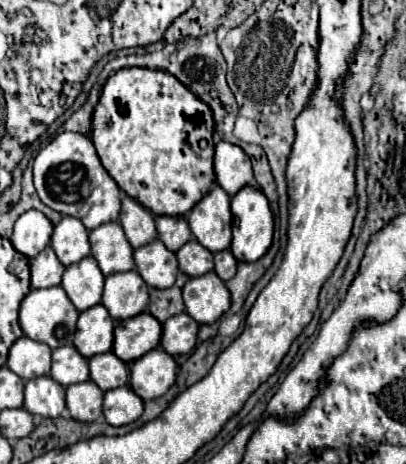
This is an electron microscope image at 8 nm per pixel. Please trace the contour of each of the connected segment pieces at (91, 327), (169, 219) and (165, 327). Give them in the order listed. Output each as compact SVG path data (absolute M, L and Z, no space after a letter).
M96 304L84 312L80 312L76 324L74 346L84 358L92 358L96 354L104 354L112 350L112 330L114 320L102 304Z
M156 216L156 230L158 238L172 252L176 252L192 238L188 222L182 216Z
M176 314L162 324L162 338L160 348L170 356L188 354L196 344L198 324L188 314Z

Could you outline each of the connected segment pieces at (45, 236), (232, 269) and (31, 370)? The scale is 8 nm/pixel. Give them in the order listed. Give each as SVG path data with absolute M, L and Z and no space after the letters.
M28 210L16 220L10 242L20 254L24 254L26 258L34 258L50 242L50 234L50 220L38 210Z
M222 250L222 252L214 254L214 272L218 274L220 280L228 282L236 274L236 266L238 266L238 262L230 250Z
M22 336L12 344L6 366L22 380L32 380L50 372L50 352L46 344Z

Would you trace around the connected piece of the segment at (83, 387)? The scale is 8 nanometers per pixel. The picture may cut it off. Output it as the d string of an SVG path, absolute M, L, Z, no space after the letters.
M80 382L66 388L66 408L78 422L94 422L102 414L104 392L94 382Z

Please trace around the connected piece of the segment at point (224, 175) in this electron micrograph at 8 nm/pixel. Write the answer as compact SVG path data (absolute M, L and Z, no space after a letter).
M218 142L214 152L214 174L216 182L226 190L226 194L234 196L252 180L250 158L242 152L242 148Z

